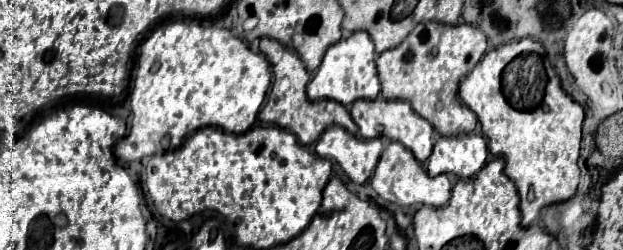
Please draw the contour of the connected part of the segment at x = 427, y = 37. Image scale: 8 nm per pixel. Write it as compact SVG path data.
M418 23L414 31L396 49L384 51L376 65L382 83L382 97L388 101L408 101L422 119L426 119L440 135L472 133L476 115L460 101L458 85L488 51L484 33L468 23L456 27L438 23Z

